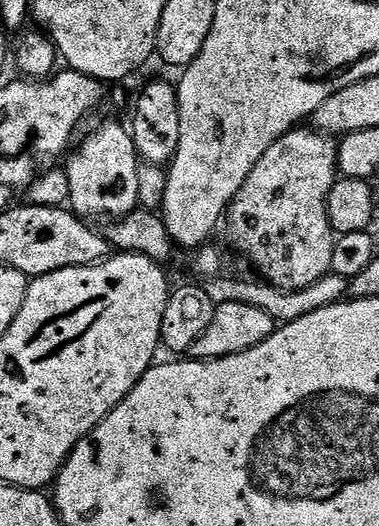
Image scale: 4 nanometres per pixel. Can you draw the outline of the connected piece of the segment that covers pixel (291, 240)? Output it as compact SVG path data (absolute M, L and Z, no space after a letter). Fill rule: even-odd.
M313 127L305 128L290 129L265 152L227 210L229 233L238 251L253 260L268 284L285 291L306 289L330 272L335 240L329 222L329 196L339 180L339 145L332 136Z

